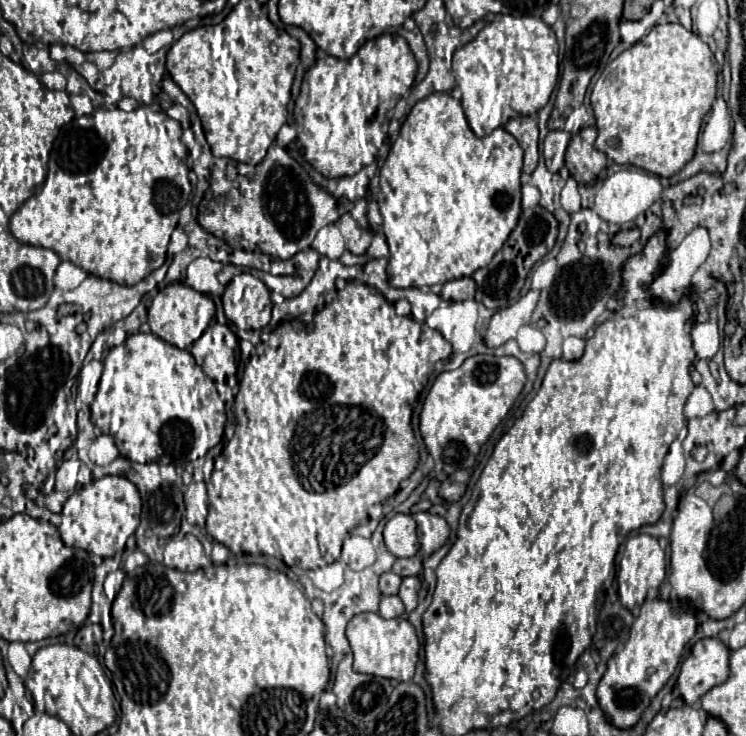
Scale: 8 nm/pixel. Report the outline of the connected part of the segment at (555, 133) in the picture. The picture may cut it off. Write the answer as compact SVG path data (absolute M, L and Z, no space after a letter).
M552 130L544 138L542 154L544 154L546 166L548 166L550 172L558 172L562 168L562 164L564 164L564 152L566 152L566 146L568 146L570 138L572 138L572 134L566 132L566 130Z

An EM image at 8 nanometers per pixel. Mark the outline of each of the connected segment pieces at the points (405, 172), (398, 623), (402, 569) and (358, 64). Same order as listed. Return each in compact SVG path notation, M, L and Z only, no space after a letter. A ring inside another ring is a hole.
M434 92L430 94L428 98L420 100L408 114L408 118L404 120L402 128L400 128L400 136L398 140L392 144L390 148L390 154L384 162L384 166L379 169L379 209L384 220L382 228L384 228L384 234L386 234L386 240L388 240L388 246L390 246L390 256L388 256L388 282L392 288L420 288L420 286L434 286L434 284L442 284L442 282L448 282L448 280L456 280L456 278L464 278L464 276L472 276L478 268L484 268L486 264L490 264L490 260L494 258L494 254L502 248L502 244L508 240L512 228L516 226L518 222L518 216L522 212L522 206L520 206L520 174L522 174L522 148L518 146L516 138L504 130L504 128L498 128L494 130L490 136L488 136L488 144L478 138L472 128L468 126L466 122L466 116L464 116L464 110L462 110L462 104L460 100L452 98L450 94L440 94L440 92Z
M370 612L358 614L350 620L346 628L346 638L350 640L352 646L356 672L382 676L398 682L412 680L420 658L420 640L416 636L414 626L406 618L386 620L380 614L370 614Z
M418 556L412 558L398 558L392 566L392 572L406 578L406 576L416 576L422 570L422 560Z
M382 34L374 40L368 40L354 58L340 60L334 56L320 58L308 72L306 72L301 91L296 100L294 118L298 130L298 144L302 148L302 156L306 162L314 166L326 178L340 178L340 176L354 176L364 166L374 162L378 148L382 146L388 126L392 120L392 110L398 100L412 88L418 72L418 62L408 46L408 42L398 34Z

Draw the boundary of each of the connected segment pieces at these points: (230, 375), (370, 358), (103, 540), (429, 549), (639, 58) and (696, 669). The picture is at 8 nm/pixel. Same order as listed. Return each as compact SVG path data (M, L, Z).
M212 324L194 344L192 356L214 380L220 394L232 392L230 382L236 376L234 350L238 346L236 334L222 324Z
M348 282L344 290L338 292L336 300L318 310L308 326L292 326L283 321L270 335L268 342L256 346L256 354L244 368L239 391L236 395L236 434L225 443L222 454L215 460L214 470L207 484L209 512L206 518L206 532L216 542L224 544L234 554L266 554L284 560L288 566L298 566L302 570L320 568L332 564L340 558L344 536L368 518L368 508L382 504L398 492L398 486L408 478L418 464L418 444L410 426L412 406L424 388L424 380L432 372L432 366L441 360L448 360L452 345L437 330L430 330L426 324L418 324L412 318L402 318L394 312L394 306L386 298L374 292L370 286L360 282Z
M104 476L90 482L88 486L80 486L68 498L58 530L66 546L82 548L100 558L108 558L124 550L126 540L136 532L140 524L140 512L142 500L138 488L124 476Z
M416 512L414 520L418 524L418 538L420 538L420 552L424 556L438 550L450 534L448 522L442 516L430 514L430 512Z
M678 22L654 26L648 36L612 60L596 80L590 98L598 128L594 146L600 152L606 152L616 164L634 164L656 176L670 178L694 156L702 120L716 98L716 80L714 54L706 42Z
M704 638L692 646L692 652L682 662L680 674L678 674L678 688L680 688L680 694L682 694L686 704L690 704L690 706L696 704L710 688L726 682L726 678L728 678L728 654L730 654L730 650L718 638Z

